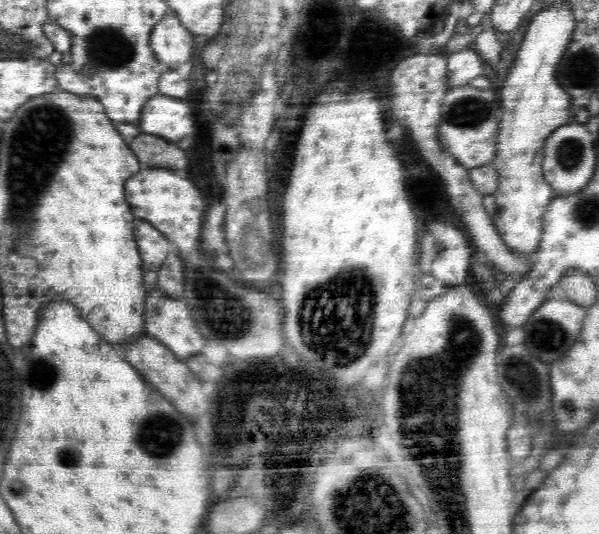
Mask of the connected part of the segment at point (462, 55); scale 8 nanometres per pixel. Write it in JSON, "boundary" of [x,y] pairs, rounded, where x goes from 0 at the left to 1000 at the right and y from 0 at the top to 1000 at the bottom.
{"boundary":[[[778,88],[748,103],[746,109],[746,169],[761,161],[783,159],[796,142],[806,140],[808,114],[801,101]]]}

